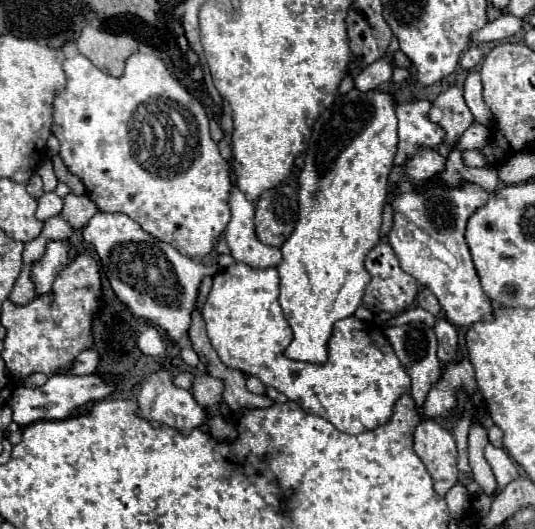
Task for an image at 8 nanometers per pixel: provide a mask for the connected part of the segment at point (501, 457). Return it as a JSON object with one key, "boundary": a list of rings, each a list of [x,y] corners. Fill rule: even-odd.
{"boundary":[[[488,443],[486,449],[484,449],[484,457],[486,457],[486,461],[490,463],[490,467],[492,467],[494,475],[496,475],[498,491],[502,487],[506,487],[510,483],[510,479],[518,477],[518,467],[514,465],[514,461],[510,459],[510,455],[504,449],[498,449],[492,443]]]}

